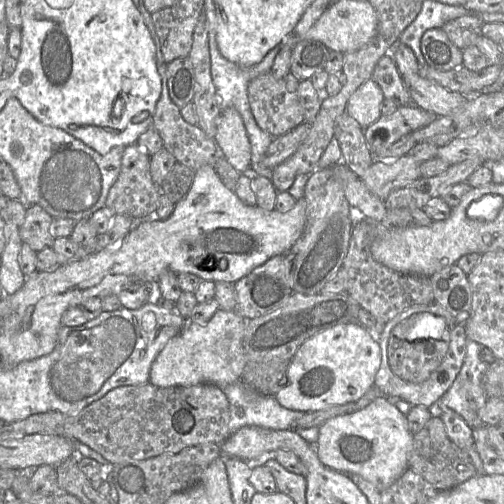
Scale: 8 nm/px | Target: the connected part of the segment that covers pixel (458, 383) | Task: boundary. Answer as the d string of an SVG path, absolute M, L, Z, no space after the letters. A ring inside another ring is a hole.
M467 337L466 355L462 368L437 405L454 410L473 429L486 425L479 417L479 410L488 398L482 379L491 363L482 360L480 356L482 347L481 344Z

